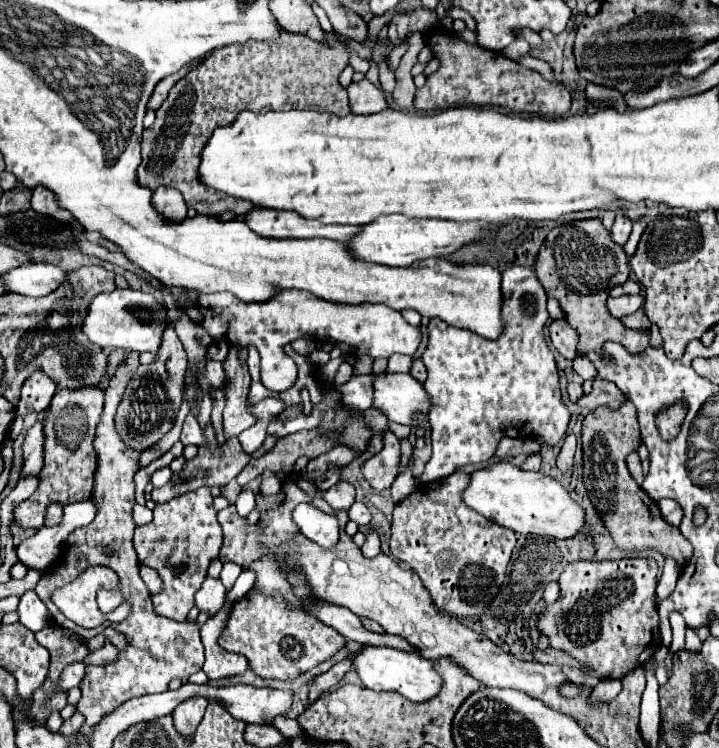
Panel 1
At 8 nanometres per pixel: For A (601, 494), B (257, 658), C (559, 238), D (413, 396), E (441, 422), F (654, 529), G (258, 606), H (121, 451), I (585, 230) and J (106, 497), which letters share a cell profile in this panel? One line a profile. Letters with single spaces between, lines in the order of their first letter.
A F
B G
C I
D
E
H J

